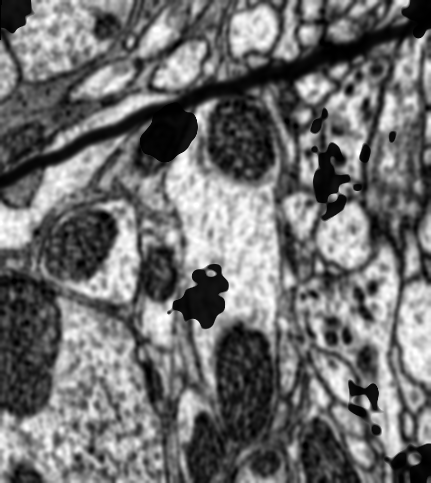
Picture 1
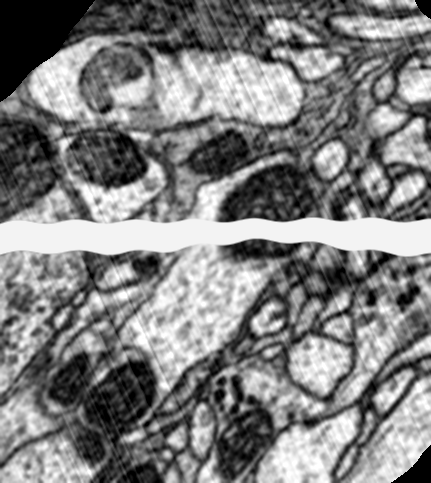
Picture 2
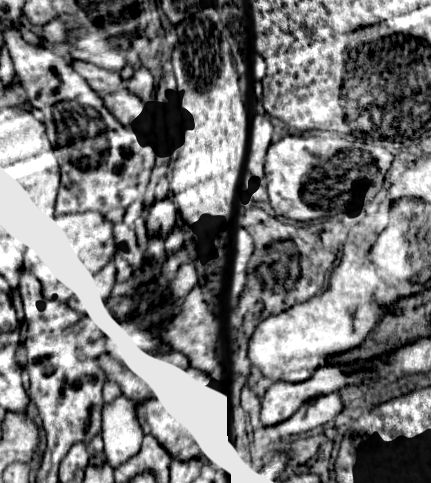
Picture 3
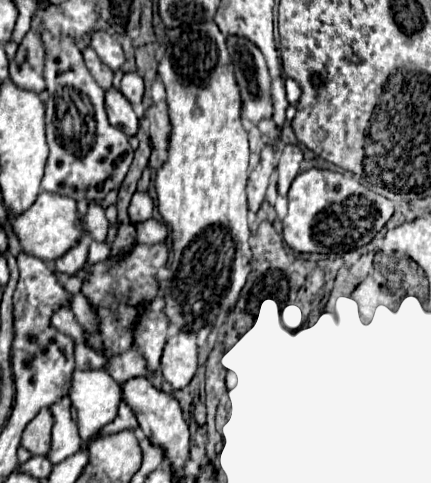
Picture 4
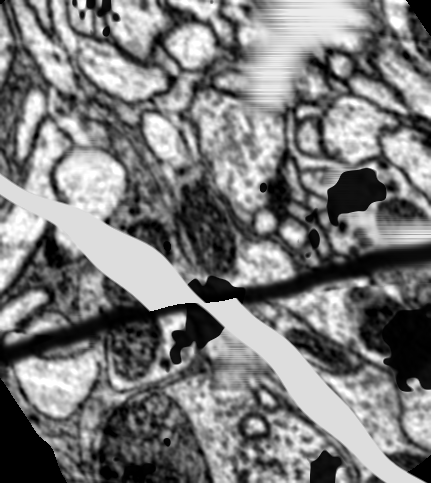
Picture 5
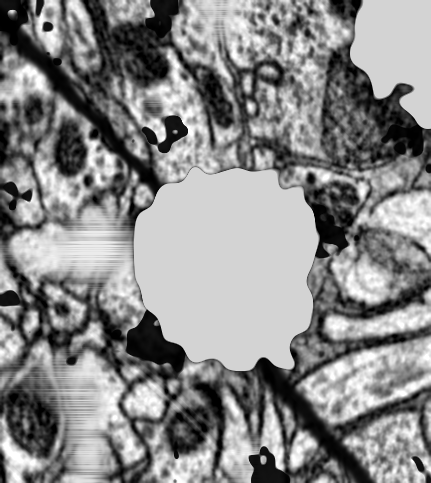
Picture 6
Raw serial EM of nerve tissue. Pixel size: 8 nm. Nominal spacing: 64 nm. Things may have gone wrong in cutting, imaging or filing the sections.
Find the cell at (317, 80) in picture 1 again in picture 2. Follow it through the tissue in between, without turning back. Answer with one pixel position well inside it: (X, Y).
(372, 181)

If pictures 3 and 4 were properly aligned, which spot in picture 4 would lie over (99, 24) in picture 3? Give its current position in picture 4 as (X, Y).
(106, 13)

